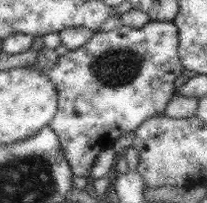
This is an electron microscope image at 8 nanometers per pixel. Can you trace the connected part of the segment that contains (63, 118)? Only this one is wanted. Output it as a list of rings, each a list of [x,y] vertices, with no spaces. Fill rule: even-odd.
[[[149,20],[146,24],[140,26],[140,28],[132,28],[129,26],[121,25],[119,28],[110,30],[107,32],[93,31],[92,36],[82,46],[76,48],[76,50],[67,51],[66,54],[56,59],[56,62],[49,68],[37,68],[37,63],[28,64],[29,68],[39,69],[44,76],[48,77],[48,80],[54,85],[57,92],[57,109],[53,119],[47,124],[48,128],[51,128],[52,132],[56,133],[58,143],[60,143],[60,151],[64,152],[64,161],[70,166],[72,175],[76,177],[88,177],[90,175],[90,169],[94,164],[94,160],[104,149],[111,148],[114,142],[119,136],[122,136],[124,132],[134,131],[144,120],[152,118],[152,116],[164,115],[164,109],[166,103],[175,94],[174,78],[181,74],[168,74],[168,50],[176,48],[177,28],[172,21],[156,21]]]

